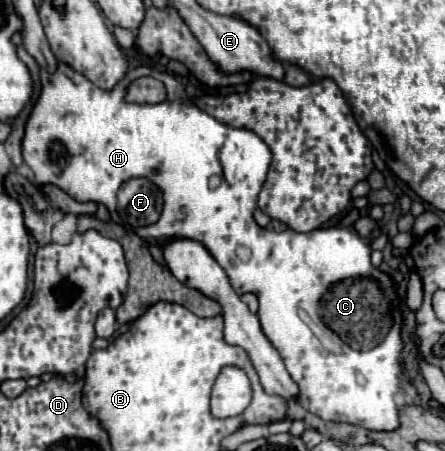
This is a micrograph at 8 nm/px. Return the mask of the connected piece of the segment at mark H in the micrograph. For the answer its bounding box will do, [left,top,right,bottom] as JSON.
[22,65,405,431]

